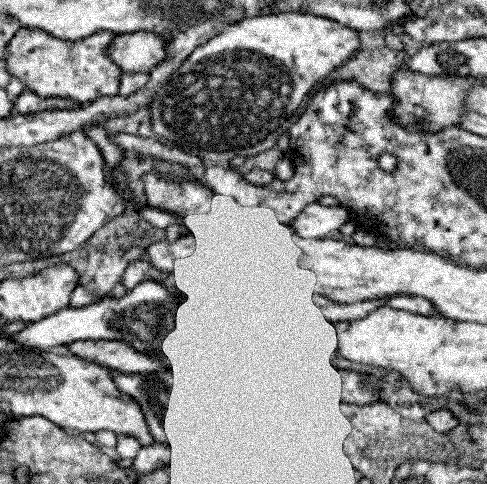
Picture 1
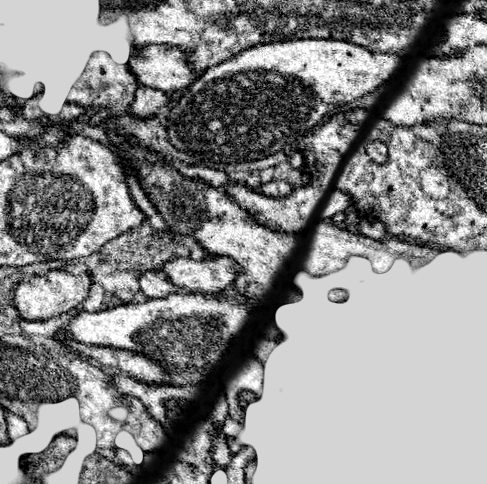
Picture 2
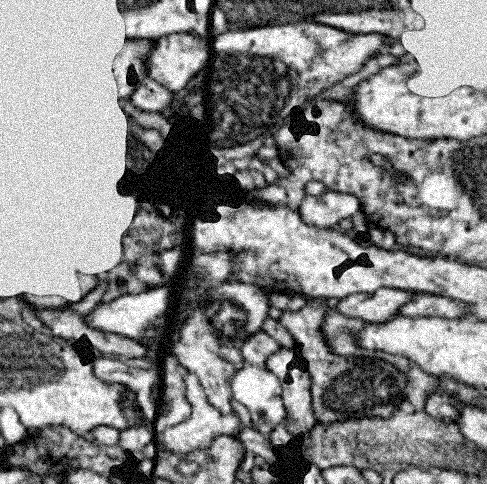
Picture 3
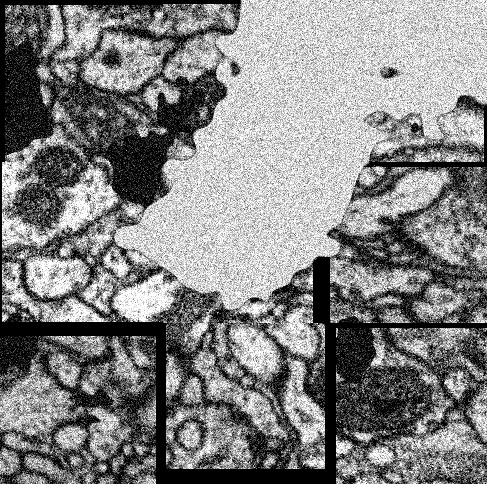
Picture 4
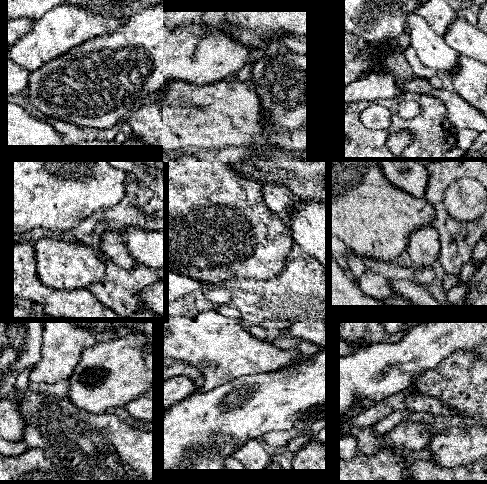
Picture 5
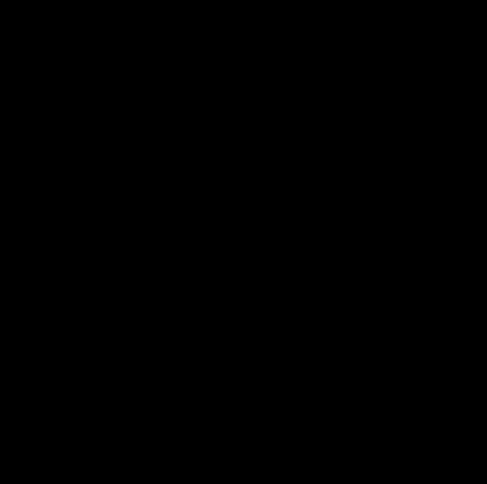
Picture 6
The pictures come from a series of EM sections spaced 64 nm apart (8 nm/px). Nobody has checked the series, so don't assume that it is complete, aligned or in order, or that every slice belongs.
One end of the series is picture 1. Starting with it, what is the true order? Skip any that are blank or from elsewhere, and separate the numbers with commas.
1, 2, 3, 4, 5

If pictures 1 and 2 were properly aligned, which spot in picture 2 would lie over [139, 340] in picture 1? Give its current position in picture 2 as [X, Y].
[166, 357]

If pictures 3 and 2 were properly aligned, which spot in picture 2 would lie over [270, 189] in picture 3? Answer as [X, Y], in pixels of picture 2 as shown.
[299, 202]

